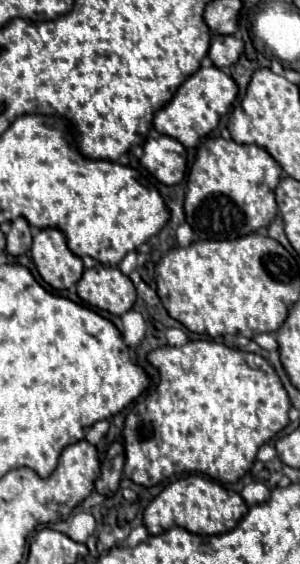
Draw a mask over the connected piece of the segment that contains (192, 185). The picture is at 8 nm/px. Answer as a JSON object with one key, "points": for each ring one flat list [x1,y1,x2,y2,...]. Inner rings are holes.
{"points":[[222,137,202,141,186,181,186,201,184,201,186,223,192,227,198,239,238,239,258,231,260,227,268,227,276,215,274,189,280,181,280,175,282,167,272,159,268,151,264,151,258,145,238,145,232,139,226,141]]}

